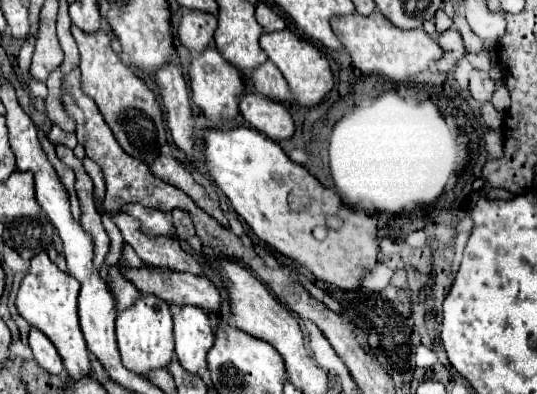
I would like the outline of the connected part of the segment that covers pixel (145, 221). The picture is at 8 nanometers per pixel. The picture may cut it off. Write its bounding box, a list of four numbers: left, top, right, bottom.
[121,204,175,236]

